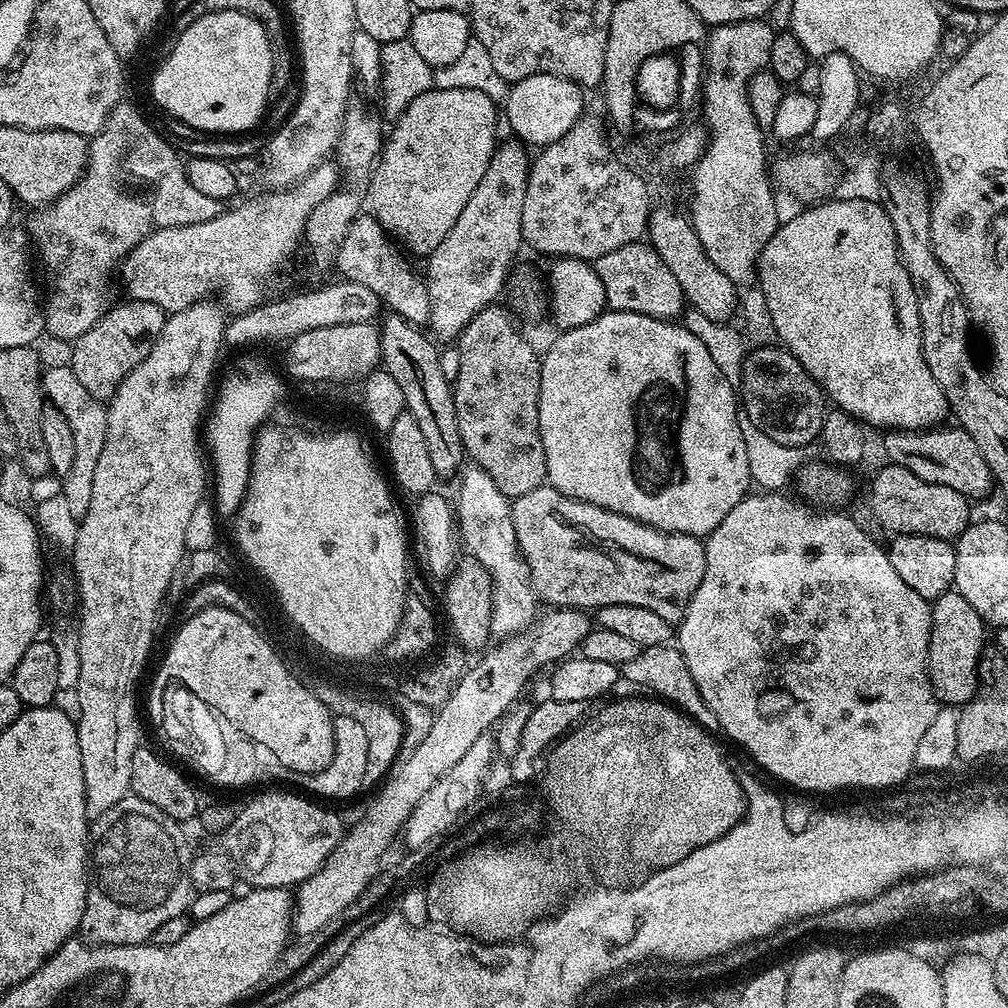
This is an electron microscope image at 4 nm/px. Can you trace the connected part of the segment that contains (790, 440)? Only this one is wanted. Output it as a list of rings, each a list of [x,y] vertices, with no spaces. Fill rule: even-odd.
[[[783,347],[756,348],[745,351],[744,361],[738,381],[738,400],[742,405],[742,412],[748,415],[747,423],[757,428],[764,435],[768,435],[773,442],[784,444],[788,448],[803,449],[803,444],[814,441],[821,435],[823,420],[826,413],[826,400],[820,391],[819,384],[805,372],[792,353]]]

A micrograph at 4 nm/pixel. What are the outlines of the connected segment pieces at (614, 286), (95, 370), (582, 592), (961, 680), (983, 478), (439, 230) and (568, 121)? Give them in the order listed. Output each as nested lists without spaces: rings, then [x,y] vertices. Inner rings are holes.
[[[637,242],[610,250],[610,254],[602,254],[596,259],[594,267],[602,282],[605,305],[613,312],[646,314],[655,320],[672,322],[685,311],[682,286],[678,286],[678,278],[670,274],[670,266],[666,266],[651,243]]]
[[[135,298],[127,302],[129,304],[120,304],[117,308],[109,307],[100,319],[93,322],[90,330],[77,336],[71,345],[70,367],[74,378],[78,378],[95,400],[107,401],[116,395],[118,386],[128,377],[130,370],[134,370],[134,366],[138,366],[152,349],[166,319],[164,309],[154,302]]]
[[[545,486],[530,490],[530,494],[522,494],[512,500],[512,518],[514,532],[517,535],[517,546],[520,554],[529,567],[529,578],[537,597],[544,600],[548,606],[556,608],[574,608],[577,610],[597,610],[611,604],[625,604],[626,606],[646,607],[669,621],[673,626],[679,625],[684,619],[684,612],[692,601],[692,595],[704,577],[706,570],[705,541],[699,536],[687,536],[681,532],[667,534],[658,528],[651,528],[649,524],[641,524],[639,520],[631,520],[617,512],[587,504],[584,500],[575,500],[572,496],[562,495],[557,488]],[[566,524],[580,524],[592,530],[592,524],[618,524],[618,526],[632,526],[630,536],[618,536],[618,544],[632,548],[638,554],[654,558],[658,564],[652,564],[652,570],[642,566],[640,572],[656,574],[650,580],[654,584],[646,584],[642,590],[634,590],[634,594],[626,596],[610,596],[610,582],[606,580],[606,572],[592,570],[586,564],[572,564],[566,562]],[[674,538],[686,538],[676,540]],[[686,548],[690,550],[686,556]]]
[[[955,590],[943,592],[931,601],[932,629],[928,643],[928,680],[936,699],[944,706],[963,706],[974,698],[976,693],[976,671],[980,665],[980,655],[984,653],[986,641],[984,619]]]
[[[940,426],[935,430],[888,430],[883,433],[884,452],[893,464],[909,468],[922,482],[950,486],[969,498],[984,496],[994,488],[992,471],[978,450],[978,442],[959,426]]]
[[[433,86],[408,102],[408,108],[393,123],[396,125],[392,133],[389,136],[387,133],[370,173],[372,192],[376,195],[374,217],[384,231],[395,237],[408,252],[413,252],[413,257],[431,256],[442,238],[450,234],[450,226],[458,222],[458,214],[462,214],[466,202],[470,202],[470,194],[478,190],[478,182],[482,182],[482,174],[486,174],[486,166],[490,166],[490,158],[498,147],[496,108],[493,100],[478,90]]]
[[[531,75],[517,80],[511,85],[504,101],[508,124],[519,141],[530,146],[532,144],[534,148],[544,147],[562,138],[583,116],[585,108],[582,95],[584,90],[579,84],[556,75]]]

